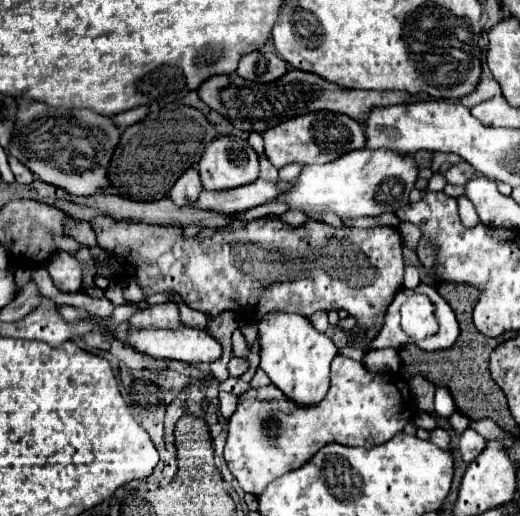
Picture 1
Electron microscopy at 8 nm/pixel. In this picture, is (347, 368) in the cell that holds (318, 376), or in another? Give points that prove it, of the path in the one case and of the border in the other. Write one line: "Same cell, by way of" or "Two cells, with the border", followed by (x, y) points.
Two cells, with the border (271, 384), (276, 385), (296, 404), (320, 404), (329, 390), (330, 366), (335, 355), (338, 353)

